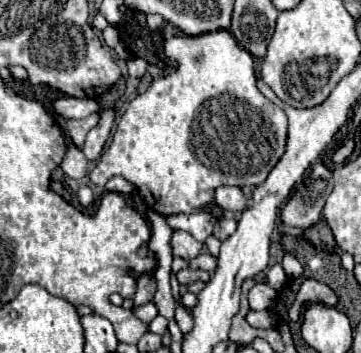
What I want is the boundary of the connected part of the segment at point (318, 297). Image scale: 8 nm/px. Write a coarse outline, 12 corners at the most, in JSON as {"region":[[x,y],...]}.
{"region":[[305,280],[291,306],[299,320],[307,302],[337,306],[335,292],[317,280]]}

